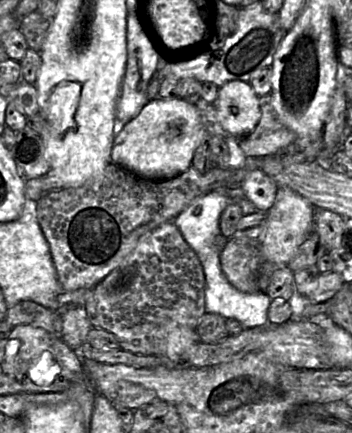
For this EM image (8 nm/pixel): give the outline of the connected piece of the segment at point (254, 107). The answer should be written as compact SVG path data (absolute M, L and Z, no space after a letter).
M230 81L219 88L213 105L224 130L242 138L251 133L261 117L259 96L249 82Z

